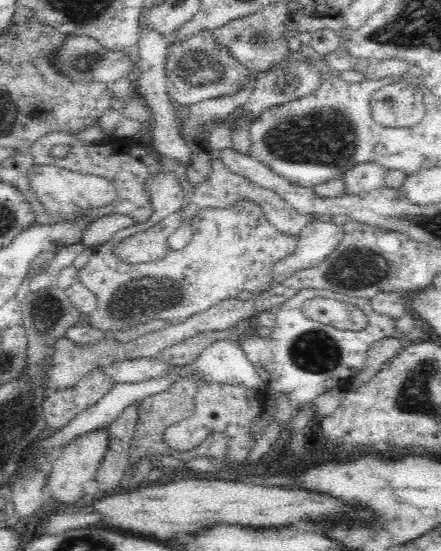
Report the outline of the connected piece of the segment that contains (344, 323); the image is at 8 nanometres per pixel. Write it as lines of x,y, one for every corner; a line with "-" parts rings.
312,298
303,302
302,312
306,318
343,331
359,331
368,326
365,311
349,302
335,298

